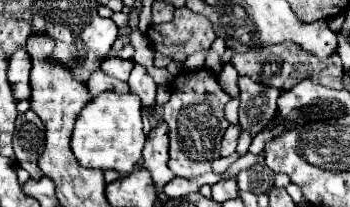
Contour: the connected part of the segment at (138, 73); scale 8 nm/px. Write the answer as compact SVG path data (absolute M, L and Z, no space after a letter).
M135 65L129 77L129 91L135 93L141 99L141 109L155 109L155 89L157 85L147 75L147 69L141 65Z

